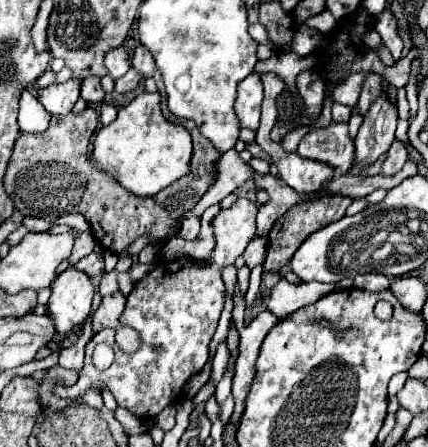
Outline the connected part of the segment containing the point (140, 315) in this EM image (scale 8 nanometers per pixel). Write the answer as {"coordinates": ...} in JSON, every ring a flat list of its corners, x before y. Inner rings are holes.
{"coordinates":[[239,198,229,210,221,210,213,218,213,236,215,248,211,258,197,262,191,256,179,256,175,260,159,260,153,270,143,276,127,296,123,314,119,316,121,324,135,328,141,334,141,348,127,356,115,344,115,330,103,328,95,334,85,346,85,366,79,374,75,386,53,386,53,392,61,398,79,398,89,388,101,390,109,388,121,408,127,408,137,418,153,418,165,406,173,404,183,384,201,368,209,358,209,340,215,332,217,320,223,312,225,302,225,284,221,280,221,270,231,266,237,256,243,254,247,244,257,236,255,216,259,206,251,200],[107,342,115,350,115,360,107,370,97,370,91,362,93,346]]}

